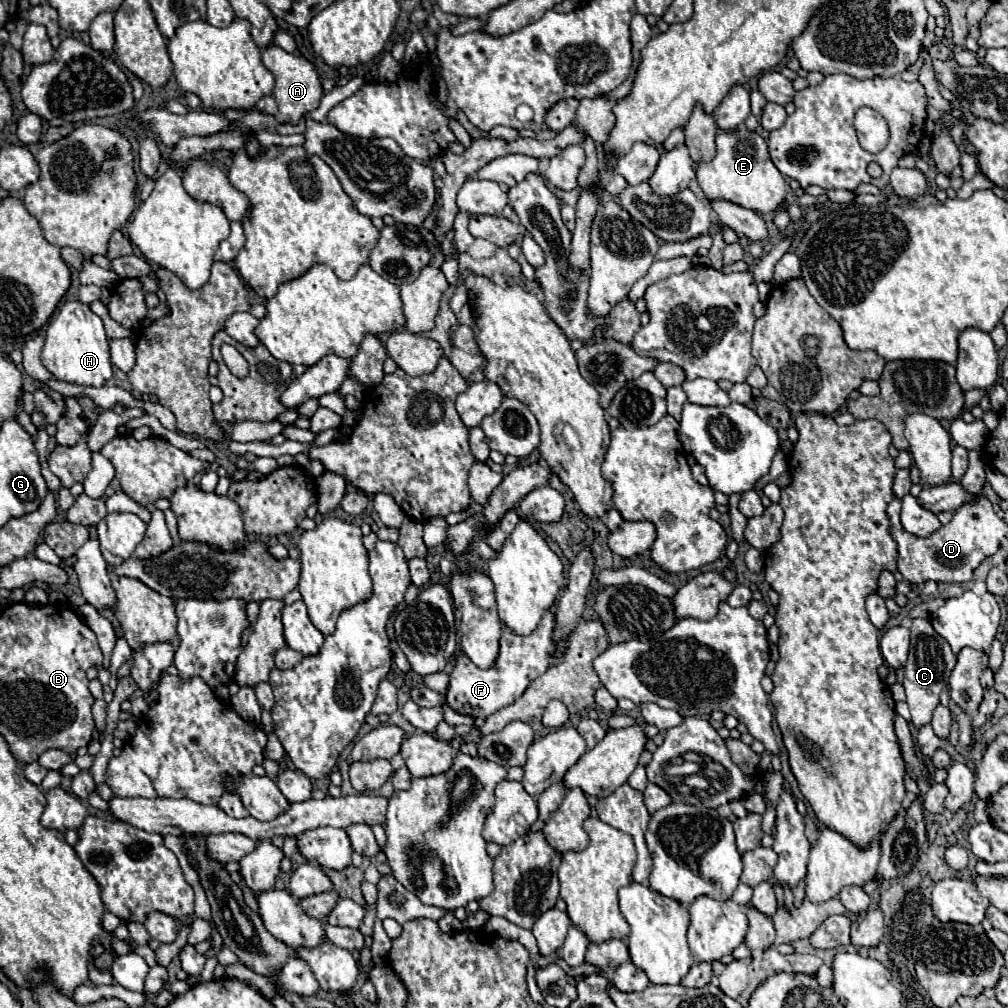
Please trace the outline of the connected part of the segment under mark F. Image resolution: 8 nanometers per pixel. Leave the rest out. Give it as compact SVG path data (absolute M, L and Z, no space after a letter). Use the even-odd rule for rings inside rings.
M548 610L536 634L530 634L524 638L512 634L510 630L502 630L500 656L496 664L488 670L474 666L470 658L462 654L456 662L456 668L450 674L446 704L460 714L468 714L472 718L488 718L496 710L516 702L532 680L536 680L540 674L544 674L550 666L558 662L558 658L548 658L548 650L552 650L552 618L554 618L554 610Z

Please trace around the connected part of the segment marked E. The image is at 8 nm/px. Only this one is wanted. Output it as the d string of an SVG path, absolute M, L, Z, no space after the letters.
M740 126L732 134L718 134L714 160L698 166L696 176L708 200L728 200L760 214L774 212L786 198L786 180L768 158L766 140L760 134L750 132L746 126Z

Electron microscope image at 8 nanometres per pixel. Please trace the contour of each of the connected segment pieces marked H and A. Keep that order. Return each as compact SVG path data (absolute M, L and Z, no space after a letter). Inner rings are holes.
M82 302L62 304L46 324L42 364L60 382L78 386L104 386L112 378L112 362L102 318Z
M270 44L268 48L262 50L262 64L272 72L272 76L276 78L276 86L274 86L274 98L276 98L276 104L278 104L278 120L280 122L288 122L292 126L298 124L298 120L318 108L318 102L320 98L324 96L322 92L322 84L320 84L320 76L314 68L312 62L300 58L300 56L294 56L294 54L288 54L286 50L282 50L280 46L276 44Z

